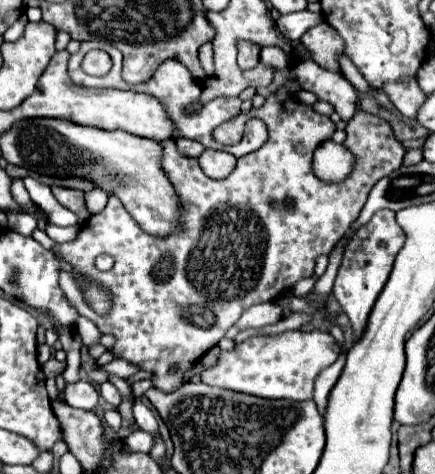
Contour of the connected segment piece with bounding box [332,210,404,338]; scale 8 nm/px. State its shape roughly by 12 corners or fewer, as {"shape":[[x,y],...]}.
{"shape":[[392,210],[344,250],[332,294],[356,338],[404,246]]}

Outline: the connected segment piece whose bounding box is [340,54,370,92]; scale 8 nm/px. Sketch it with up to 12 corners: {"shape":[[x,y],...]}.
{"shape":[[340,58],[342,72],[354,88],[362,92],[370,90],[370,84],[348,60]]}

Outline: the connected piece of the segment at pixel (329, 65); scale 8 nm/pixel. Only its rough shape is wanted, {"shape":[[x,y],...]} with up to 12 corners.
{"shape":[[324,22],[312,26],[300,42],[312,60],[338,72],[344,52],[340,34]]}

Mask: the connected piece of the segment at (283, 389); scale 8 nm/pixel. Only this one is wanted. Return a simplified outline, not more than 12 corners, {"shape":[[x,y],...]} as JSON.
{"shape":[[328,332],[254,336],[202,382],[310,400],[340,354]]}

